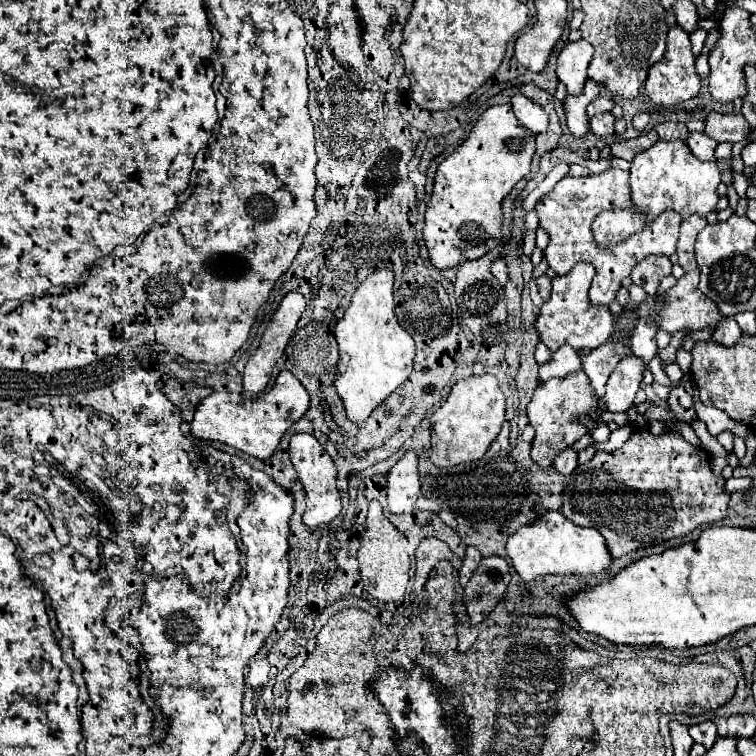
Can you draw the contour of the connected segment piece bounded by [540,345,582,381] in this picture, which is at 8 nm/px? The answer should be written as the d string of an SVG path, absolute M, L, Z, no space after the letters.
M568 345L560 347L560 351L552 353L552 359L546 365L540 365L540 381L552 379L552 377L564 377L570 371L578 371L581 369L581 363L578 353Z

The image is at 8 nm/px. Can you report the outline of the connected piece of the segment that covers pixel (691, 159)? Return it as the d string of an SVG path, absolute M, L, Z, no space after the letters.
M680 139L676 141L658 141L650 149L636 155L630 167L630 191L632 191L632 207L628 209L610 209L602 211L592 223L594 241L600 247L614 247L622 243L626 237L642 231L646 225L654 223L664 209L676 211L682 219L692 215L706 217L714 211L718 203L718 183L720 169L716 161L700 161L688 151L688 145Z

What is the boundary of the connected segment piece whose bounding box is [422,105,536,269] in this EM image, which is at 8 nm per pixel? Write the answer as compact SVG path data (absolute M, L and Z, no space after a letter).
M494 105L482 113L470 137L438 165L422 231L430 261L436 269L480 259L502 245L502 201L530 173L530 163L536 153L534 137L532 131L520 125L512 105Z

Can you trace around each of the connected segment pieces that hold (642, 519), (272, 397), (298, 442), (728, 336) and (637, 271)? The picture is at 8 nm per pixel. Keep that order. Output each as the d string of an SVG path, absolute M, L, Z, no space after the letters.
M642 429L636 431L622 449L612 453L598 451L594 459L578 465L576 471L564 479L562 495L562 513L576 525L596 527L604 535L614 559L674 537L684 537L700 525L722 521L730 501L724 493L724 479L710 471L708 451L690 445L682 435L652 435Z
M280 371L274 387L256 399L246 399L236 393L212 393L200 401L194 419L190 423L192 435L204 441L220 441L238 451L244 451L256 459L270 459L284 433L308 411L310 397L304 385L290 373Z
M308 433L292 435L290 457L292 457L298 477L306 489L306 513L302 515L302 521L310 529L316 529L320 525L334 521L342 511L342 503L340 503L340 493L336 489L336 465L332 461L332 457L322 449L322 445L316 441L316 437L312 437Z
M724 317L720 321L720 327L714 331L712 339L718 341L718 343L722 343L722 345L734 345L740 335L742 335L742 329L734 321L734 317Z
M650 255L632 269L630 277L636 285L644 287L650 297L654 297L658 293L660 281L670 273L672 273L672 263L666 255Z

